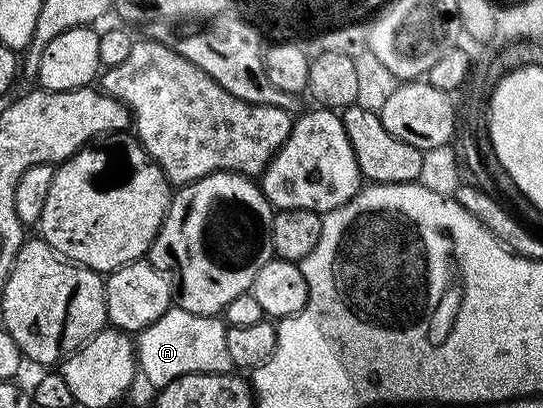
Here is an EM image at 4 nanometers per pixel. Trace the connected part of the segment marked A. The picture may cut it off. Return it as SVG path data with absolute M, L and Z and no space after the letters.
M172 306L157 322L138 333L136 337L136 361L142 379L144 376L153 386L152 389L158 390L167 386L174 378L183 377L185 374L232 371L229 350L226 349L226 333L226 323L220 317L193 315L177 306Z

